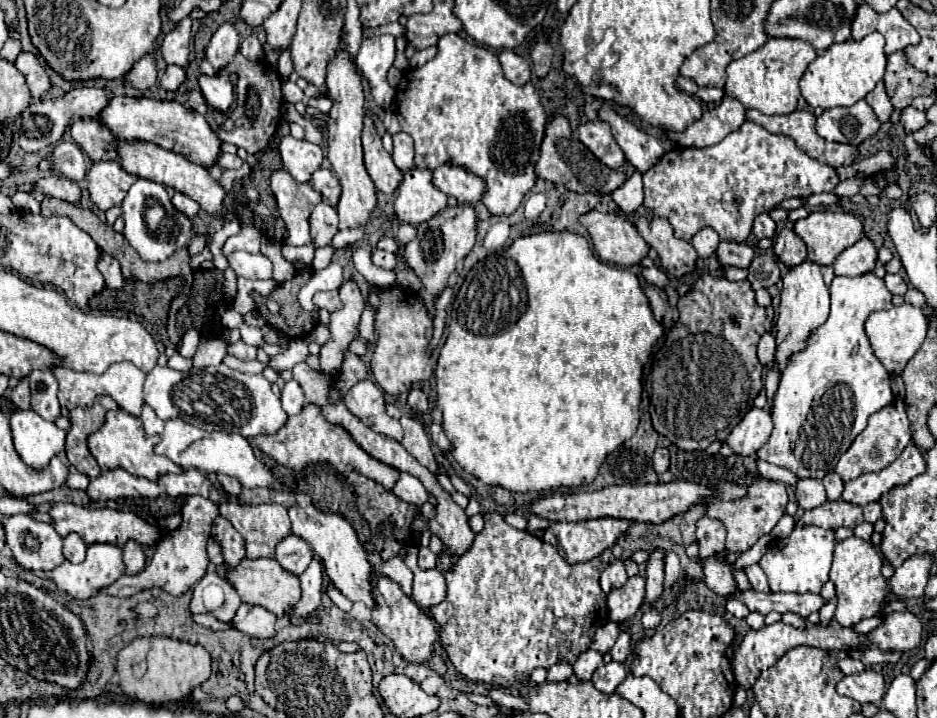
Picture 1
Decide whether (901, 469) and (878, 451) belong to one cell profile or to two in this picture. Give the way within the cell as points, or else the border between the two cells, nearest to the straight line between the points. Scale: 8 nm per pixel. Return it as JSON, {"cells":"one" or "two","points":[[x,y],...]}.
{"cells":"two","points":[[844,482],[858,479],[865,473],[885,469],[885,467],[888,467],[893,461],[897,460],[897,457],[901,455],[905,447],[913,444]]}

